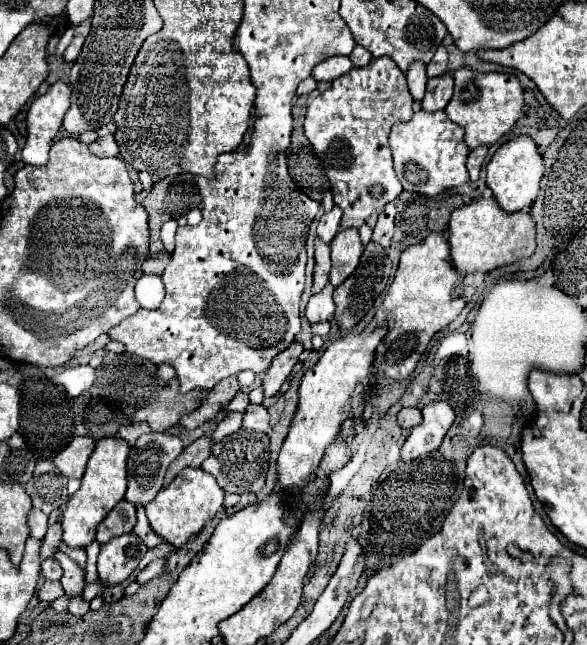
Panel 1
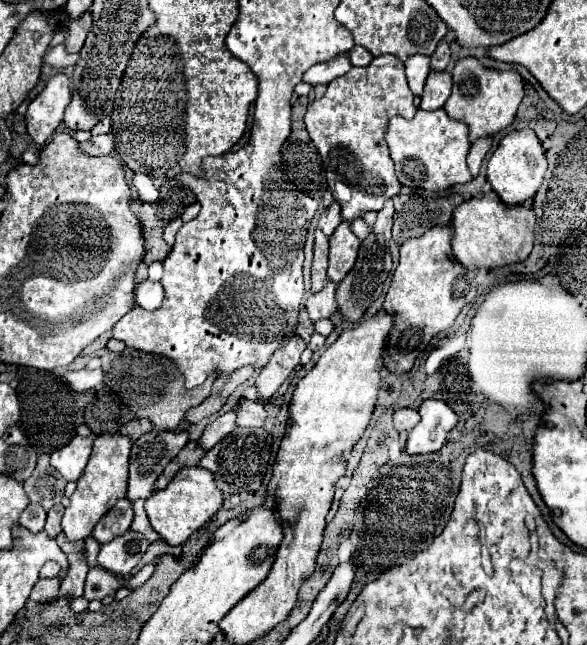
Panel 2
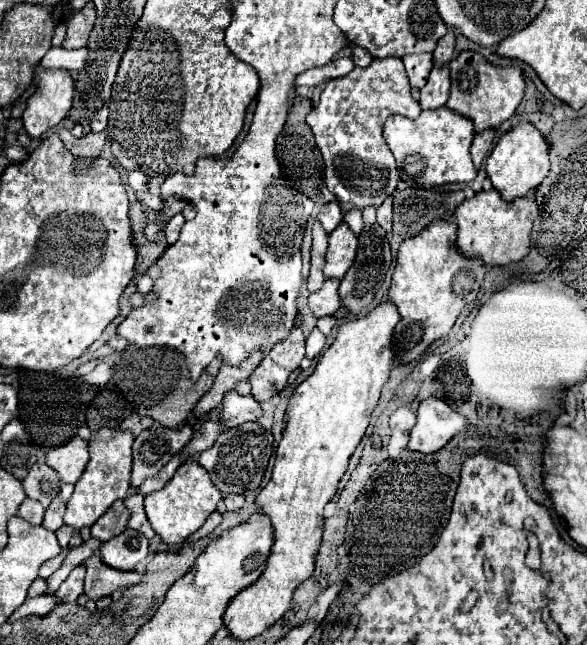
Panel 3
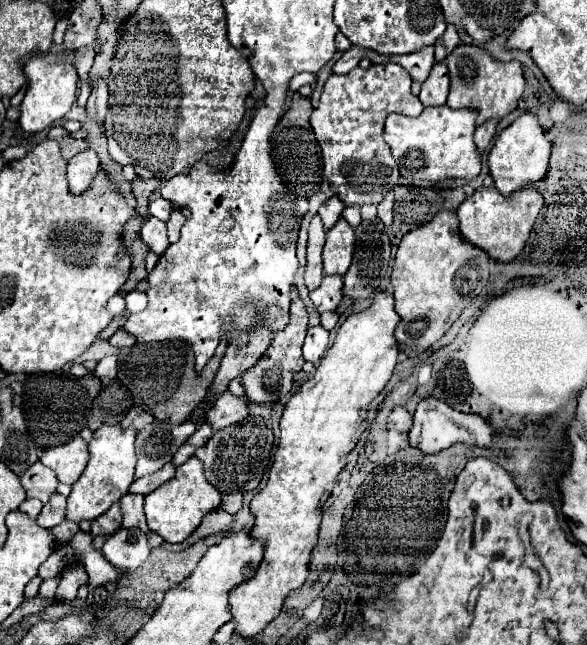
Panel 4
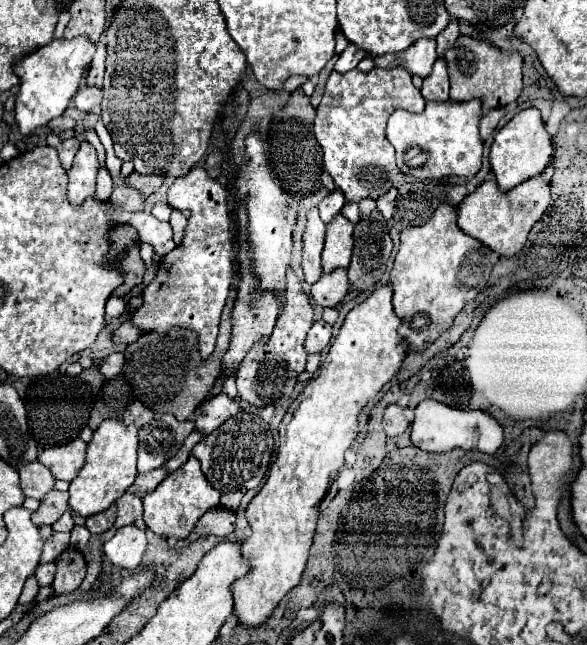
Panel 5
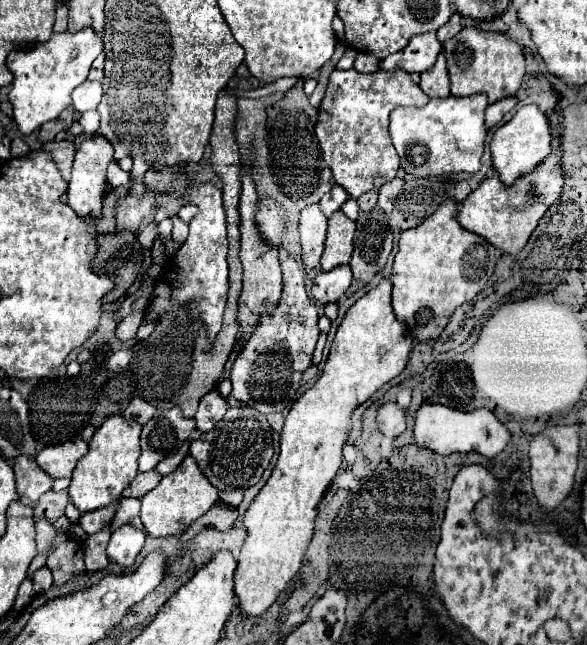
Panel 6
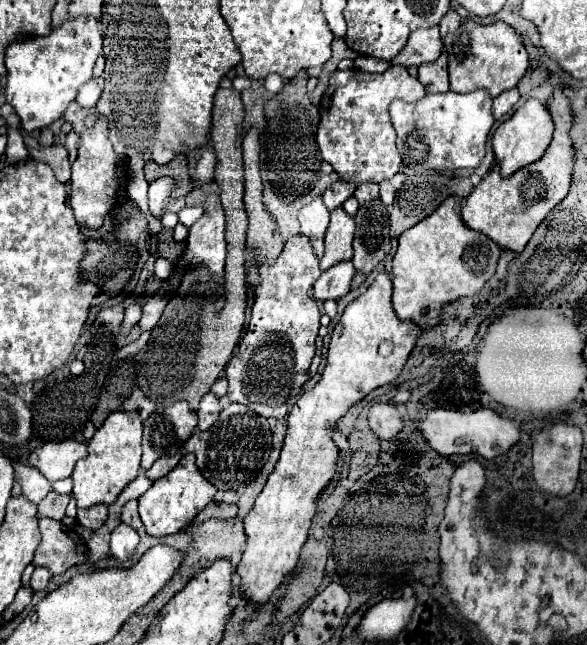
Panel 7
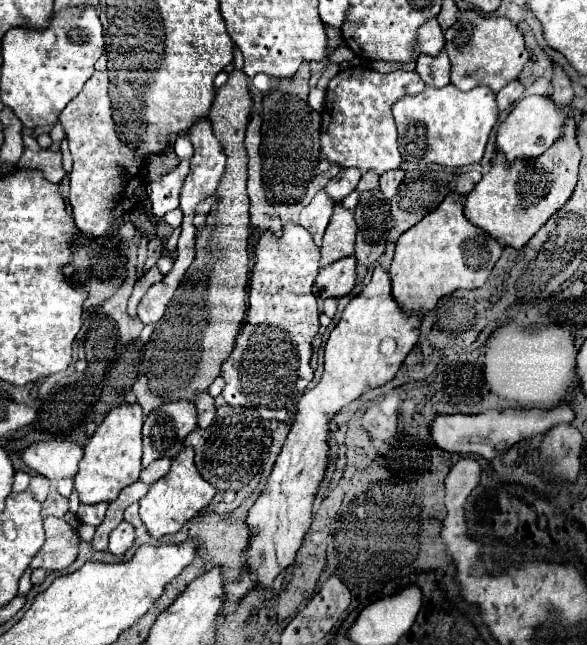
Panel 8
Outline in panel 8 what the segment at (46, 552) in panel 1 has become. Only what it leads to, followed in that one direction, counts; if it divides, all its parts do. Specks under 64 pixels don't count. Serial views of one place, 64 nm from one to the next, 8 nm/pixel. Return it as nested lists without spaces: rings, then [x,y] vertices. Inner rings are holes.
[[[56,490],[48,494],[48,498],[42,502],[42,516],[56,516],[62,518],[68,512],[68,498],[60,496]]]

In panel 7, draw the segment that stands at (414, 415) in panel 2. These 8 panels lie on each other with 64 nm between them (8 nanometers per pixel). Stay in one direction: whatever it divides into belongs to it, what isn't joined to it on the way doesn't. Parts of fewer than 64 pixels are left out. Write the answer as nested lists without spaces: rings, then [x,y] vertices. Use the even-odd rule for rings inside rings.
[[[374,404],[370,408],[368,422],[370,428],[386,440],[394,438],[402,430],[402,416],[394,404]]]

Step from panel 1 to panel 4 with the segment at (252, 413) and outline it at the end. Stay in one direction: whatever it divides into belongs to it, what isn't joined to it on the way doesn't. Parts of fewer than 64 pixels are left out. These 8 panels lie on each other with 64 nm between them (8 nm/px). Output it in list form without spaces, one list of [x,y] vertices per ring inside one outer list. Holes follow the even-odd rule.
[[[224,392],[216,402],[214,406],[206,412],[206,422],[212,424],[212,428],[220,430],[220,428],[226,428],[230,424],[238,424],[242,422],[244,418],[250,416],[250,408],[248,408],[248,398],[242,396],[234,396],[232,392]]]

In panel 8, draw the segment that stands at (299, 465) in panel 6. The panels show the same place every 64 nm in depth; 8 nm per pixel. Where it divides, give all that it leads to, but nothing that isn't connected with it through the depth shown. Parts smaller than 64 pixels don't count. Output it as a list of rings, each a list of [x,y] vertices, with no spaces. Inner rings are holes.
[[[376,266],[370,284],[348,302],[340,322],[330,332],[324,350],[324,374],[320,382],[298,400],[286,444],[268,476],[266,488],[248,510],[246,524],[252,536],[246,550],[246,564],[260,588],[272,588],[274,578],[294,564],[296,552],[310,528],[312,502],[328,466],[328,424],[346,404],[390,382],[416,344],[418,334],[420,318],[404,316],[390,294],[388,274]]]

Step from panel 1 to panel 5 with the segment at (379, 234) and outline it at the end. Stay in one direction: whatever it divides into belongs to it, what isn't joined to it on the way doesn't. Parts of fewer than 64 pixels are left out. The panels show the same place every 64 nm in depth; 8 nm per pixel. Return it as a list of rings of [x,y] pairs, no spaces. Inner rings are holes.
[[[390,188],[384,196],[380,196],[378,200],[378,212],[390,220],[392,218],[392,212],[394,212],[394,200],[396,200],[396,188]]]

